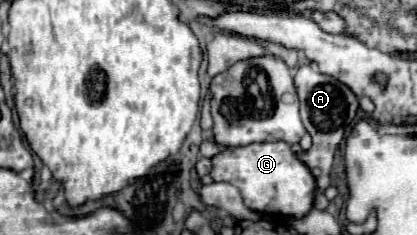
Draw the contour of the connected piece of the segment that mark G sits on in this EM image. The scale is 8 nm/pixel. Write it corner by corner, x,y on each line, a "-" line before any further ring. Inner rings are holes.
260,142
242,148
226,148
212,158
210,174
216,182
234,184
240,190
244,204
258,214
304,218
314,206
316,180
286,142

